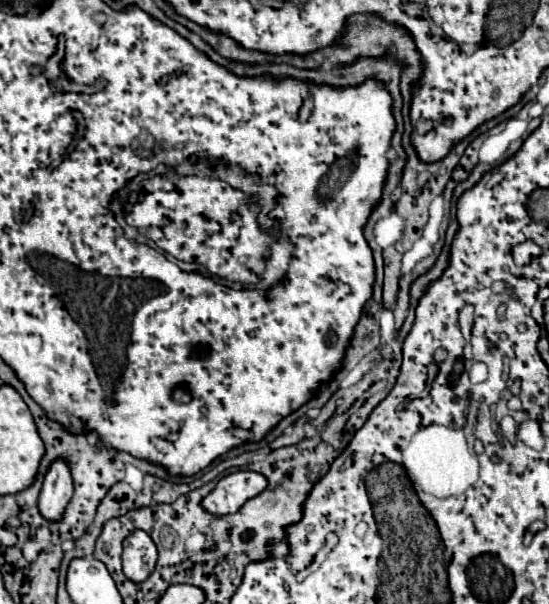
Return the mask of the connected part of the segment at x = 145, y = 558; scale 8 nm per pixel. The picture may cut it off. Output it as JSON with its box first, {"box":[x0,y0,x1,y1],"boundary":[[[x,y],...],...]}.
{"box":[123,531,157,583],"boundary":[[[133,531],[123,543],[123,573],[133,583],[145,581],[157,561],[157,547],[145,531]]]}

